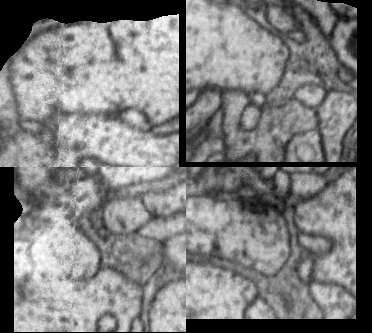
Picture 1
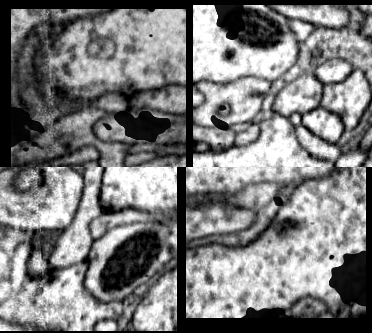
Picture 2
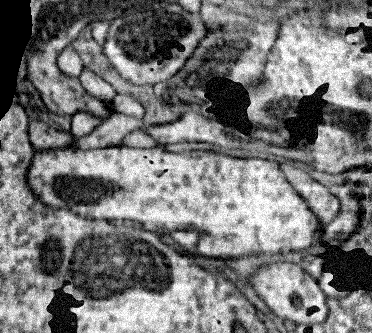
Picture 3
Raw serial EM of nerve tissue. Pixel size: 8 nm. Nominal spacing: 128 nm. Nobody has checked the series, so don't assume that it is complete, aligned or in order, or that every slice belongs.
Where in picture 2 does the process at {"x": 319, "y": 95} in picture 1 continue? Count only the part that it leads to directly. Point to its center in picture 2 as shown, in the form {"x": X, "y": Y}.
{"x": 336, "y": 71}

